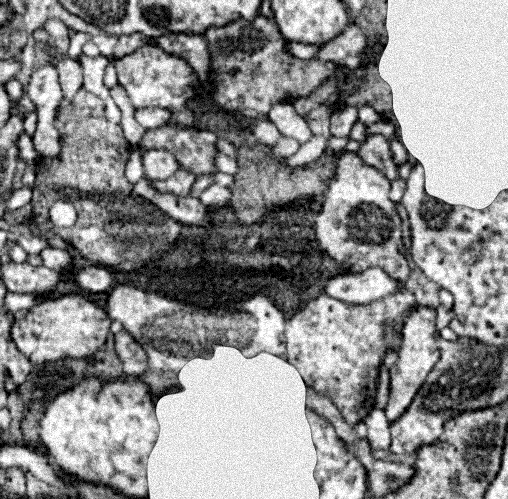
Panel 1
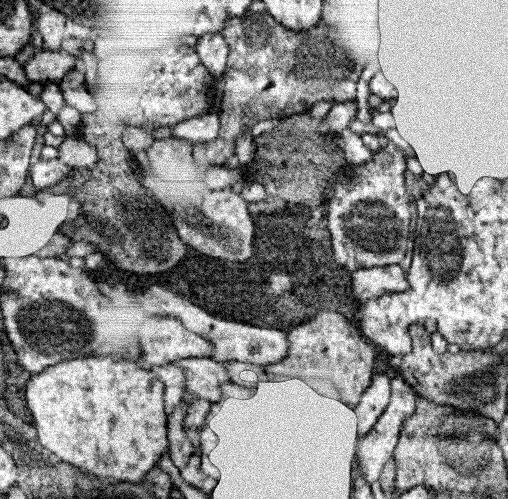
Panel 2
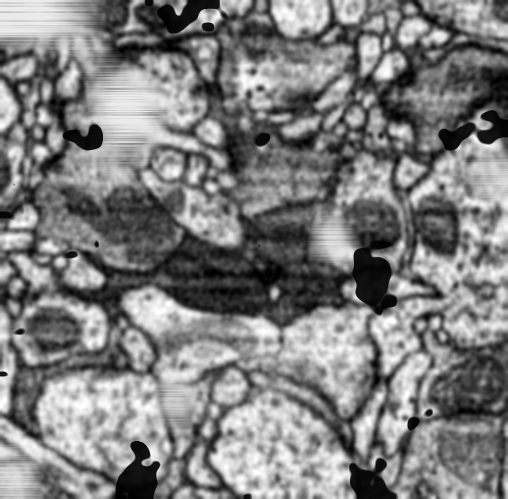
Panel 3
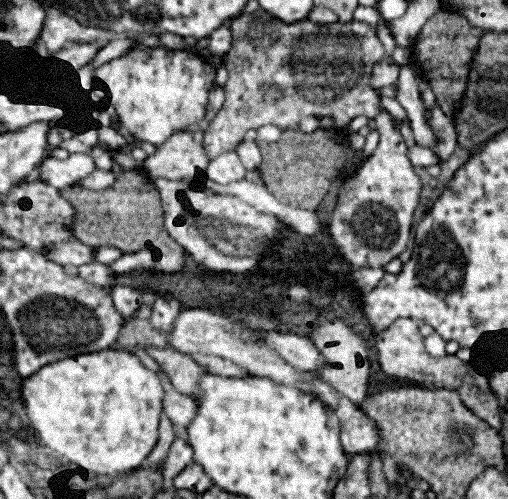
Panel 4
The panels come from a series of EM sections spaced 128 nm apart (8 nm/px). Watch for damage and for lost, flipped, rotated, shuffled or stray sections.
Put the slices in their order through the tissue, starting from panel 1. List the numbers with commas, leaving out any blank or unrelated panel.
1, 3, 2, 4

